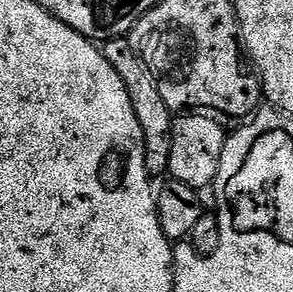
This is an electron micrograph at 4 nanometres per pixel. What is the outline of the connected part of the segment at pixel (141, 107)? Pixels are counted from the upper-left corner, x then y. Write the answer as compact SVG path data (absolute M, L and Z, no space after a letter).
M128 38L111 39L103 47L107 61L119 77L123 77L123 85L127 85L127 93L131 97L131 105L135 105L135 117L139 117L139 125L145 138L145 156L150 176L165 175L171 161L171 145L173 144L174 112L169 110L167 101L163 101L163 93L159 93L157 78L147 69L140 50Z

